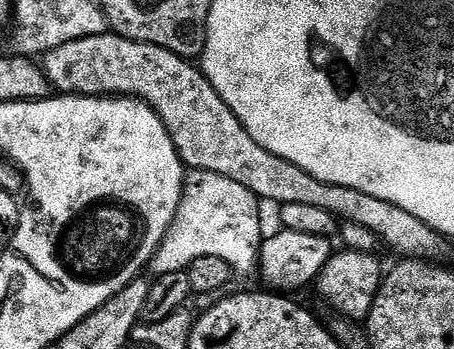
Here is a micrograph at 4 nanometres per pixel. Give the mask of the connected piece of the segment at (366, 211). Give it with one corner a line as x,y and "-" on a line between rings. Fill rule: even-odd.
92,35
50,48
41,56
40,70
58,93
133,97
147,103
160,117
164,129
168,129
172,145
176,145
187,168
232,177
236,185
244,185
251,195
259,200
271,199
275,205
303,203
328,211
335,217
343,215
346,223
368,229
378,238
379,244
387,243
402,257
430,257
438,247
438,232
412,217
412,213
400,209
400,205
380,201
380,197
368,197
368,193
344,185
320,181
312,177
312,173
304,173
304,169
292,165
292,161
268,153
264,145
256,145
244,125
240,125
236,113
224,105
220,93
212,89
201,70
191,60
181,59
168,49
126,39
123,35

